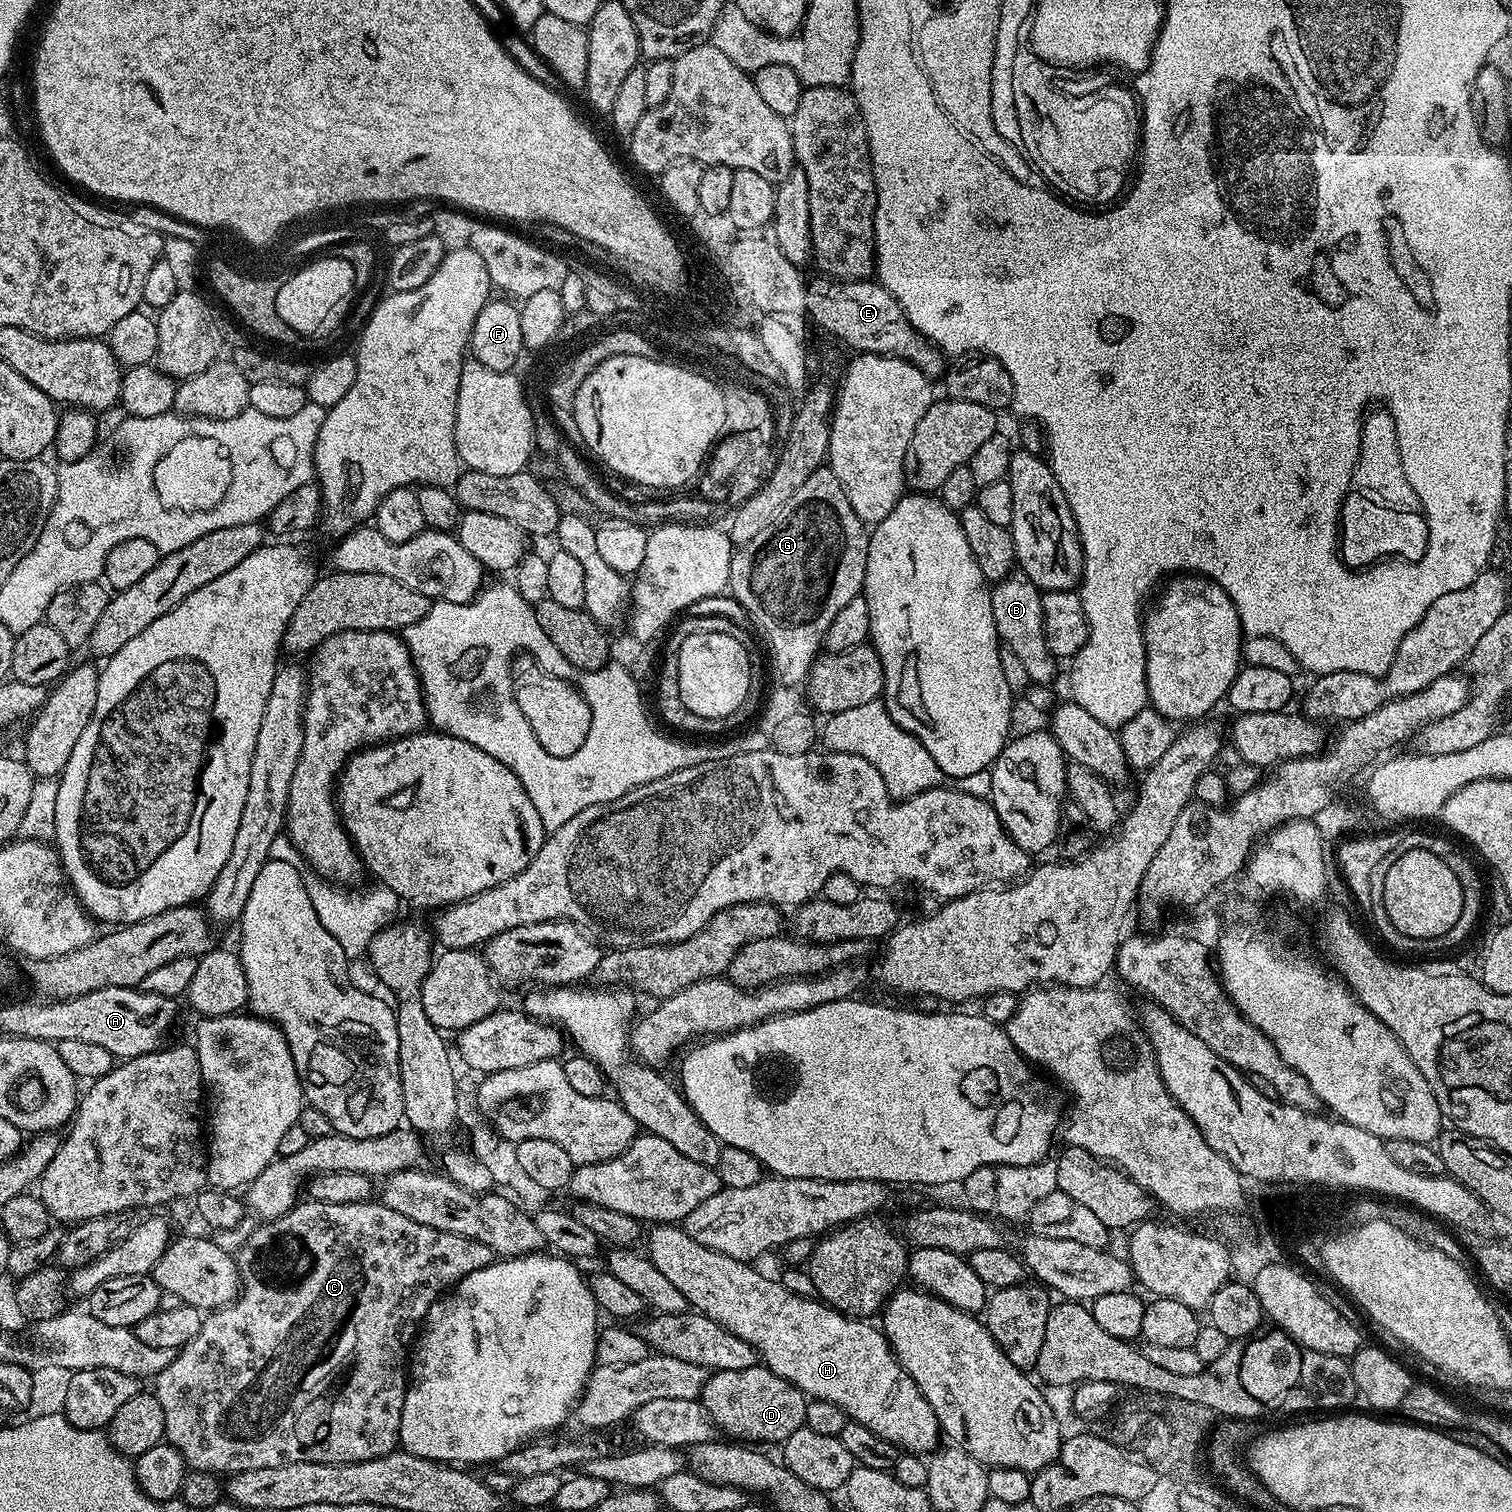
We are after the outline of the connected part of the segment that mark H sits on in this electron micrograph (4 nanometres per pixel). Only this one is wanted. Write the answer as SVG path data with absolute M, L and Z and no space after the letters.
M657 1224L651 1230L646 1247L648 1259L658 1266L658 1270L684 1295L695 1311L709 1316L730 1330L730 1334L738 1334L738 1338L753 1344L763 1367L800 1389L805 1397L842 1406L849 1421L874 1430L878 1438L886 1438L886 1442L895 1444L905 1453L928 1454L941 1443L942 1429L930 1402L926 1402L914 1378L910 1378L897 1362L896 1353L888 1347L888 1340L877 1325L875 1328L867 1319L845 1316L811 1295L799 1296L783 1288L776 1280L767 1280L756 1266L718 1254L702 1246L702 1242L694 1242L694 1238L676 1224Z

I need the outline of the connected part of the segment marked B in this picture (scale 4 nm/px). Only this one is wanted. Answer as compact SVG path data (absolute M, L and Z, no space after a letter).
M1016 570L1005 580L995 581L992 588L994 626L1000 643L1009 648L1026 665L1026 674L1033 684L1051 685L1056 676L1057 657L1050 654L1042 626L1042 592L1023 572Z

